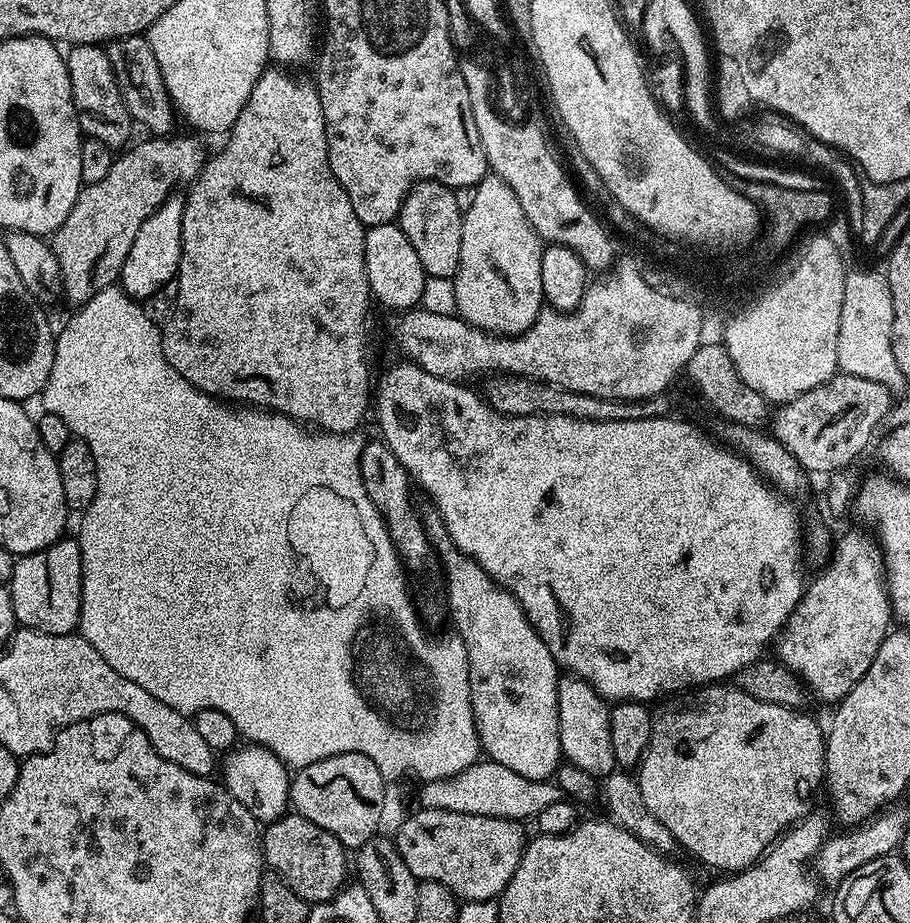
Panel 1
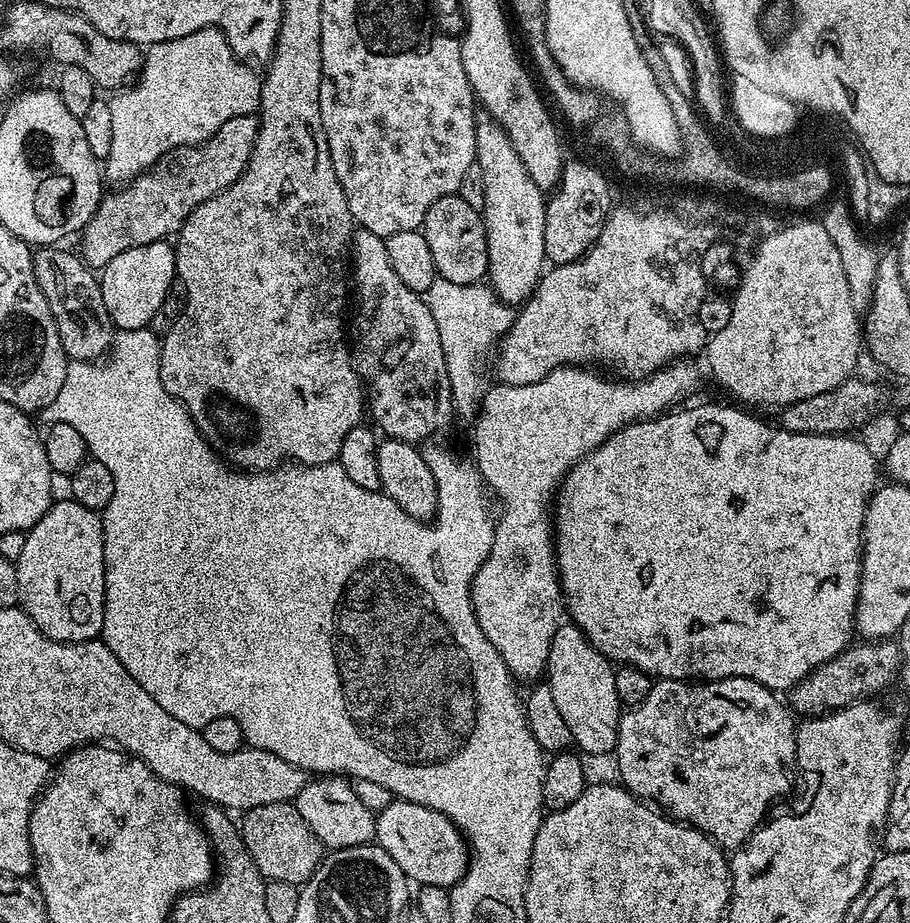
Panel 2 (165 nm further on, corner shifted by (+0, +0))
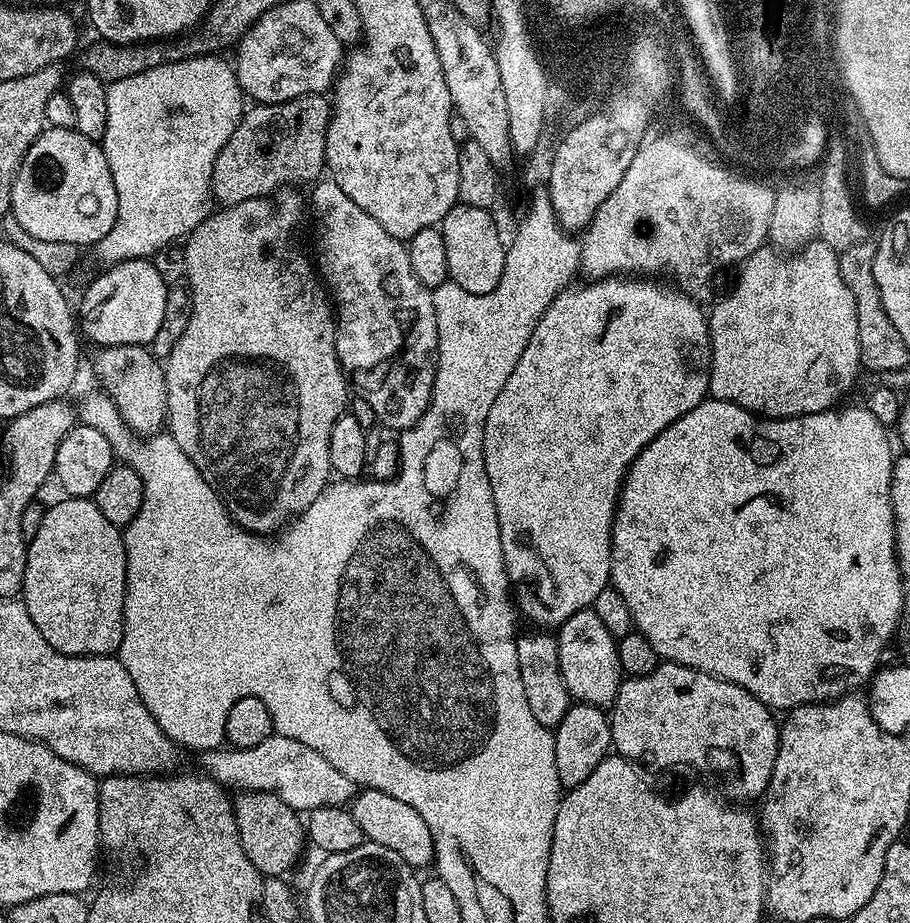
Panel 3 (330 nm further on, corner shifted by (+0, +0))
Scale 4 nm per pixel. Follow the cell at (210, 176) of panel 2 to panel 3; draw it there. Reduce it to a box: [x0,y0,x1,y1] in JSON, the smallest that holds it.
[212,95,332,206]

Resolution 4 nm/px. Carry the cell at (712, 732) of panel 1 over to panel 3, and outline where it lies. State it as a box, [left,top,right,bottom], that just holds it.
[610,662,780,801]

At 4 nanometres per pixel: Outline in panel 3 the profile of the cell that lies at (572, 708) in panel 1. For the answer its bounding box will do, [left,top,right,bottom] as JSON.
[556,607,622,709]

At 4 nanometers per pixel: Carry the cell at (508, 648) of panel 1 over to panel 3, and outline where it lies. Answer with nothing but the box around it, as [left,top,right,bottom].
[484,276,712,630]

